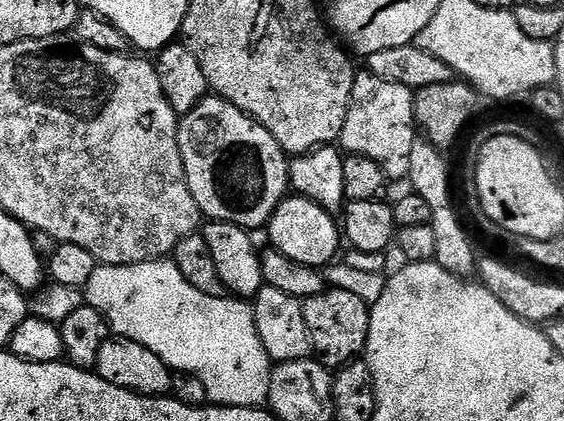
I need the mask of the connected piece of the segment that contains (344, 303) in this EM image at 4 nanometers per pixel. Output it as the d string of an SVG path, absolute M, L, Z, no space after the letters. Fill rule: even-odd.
M327 288L325 293L302 301L304 319L308 323L312 353L327 369L337 371L349 365L365 350L370 326L371 306L351 291Z

